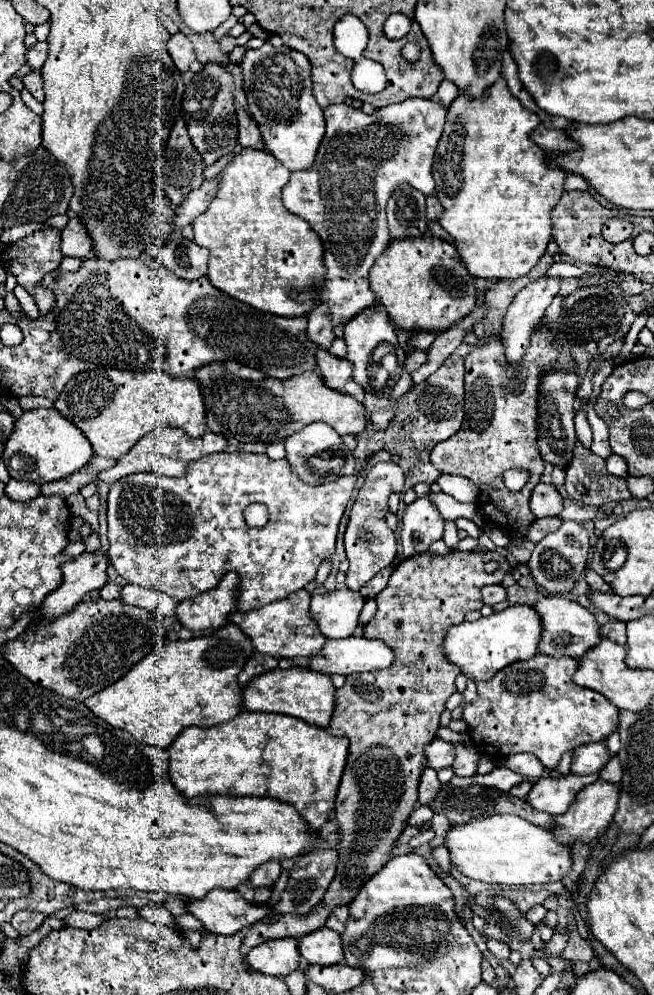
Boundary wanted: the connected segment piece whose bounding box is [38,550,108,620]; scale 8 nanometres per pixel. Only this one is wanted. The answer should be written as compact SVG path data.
M102 550L82 552L62 566L64 584L46 596L38 620L54 620L58 614L72 610L86 592L100 590L106 584L108 556Z

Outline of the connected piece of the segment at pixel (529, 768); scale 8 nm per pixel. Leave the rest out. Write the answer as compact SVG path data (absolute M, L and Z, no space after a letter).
M514 754L504 758L502 764L522 776L544 776L544 766L542 762L538 762L538 758L534 758L534 754Z

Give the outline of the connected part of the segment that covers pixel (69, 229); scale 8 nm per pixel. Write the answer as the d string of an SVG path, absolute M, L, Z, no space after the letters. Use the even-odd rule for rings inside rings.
M72 218L68 226L62 230L62 254L64 256L78 256L86 258L92 254L94 242L86 234L86 226L82 226L80 218Z

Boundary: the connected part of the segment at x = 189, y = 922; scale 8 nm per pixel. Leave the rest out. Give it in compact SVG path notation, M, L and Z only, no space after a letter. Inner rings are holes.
M180 914L180 916L174 916L174 922L176 922L182 930L204 930L202 924L198 922L198 918L194 918L192 914Z

